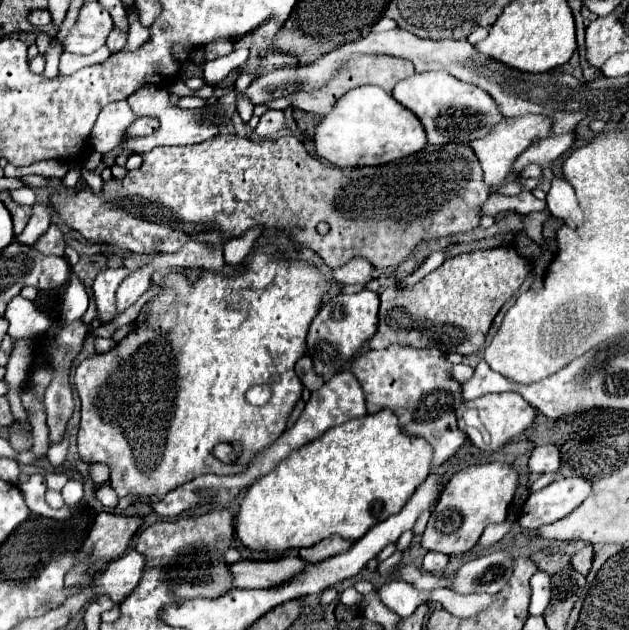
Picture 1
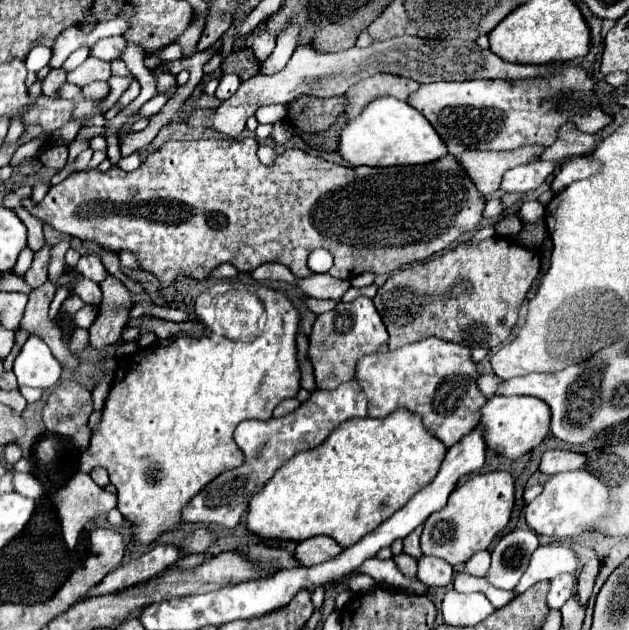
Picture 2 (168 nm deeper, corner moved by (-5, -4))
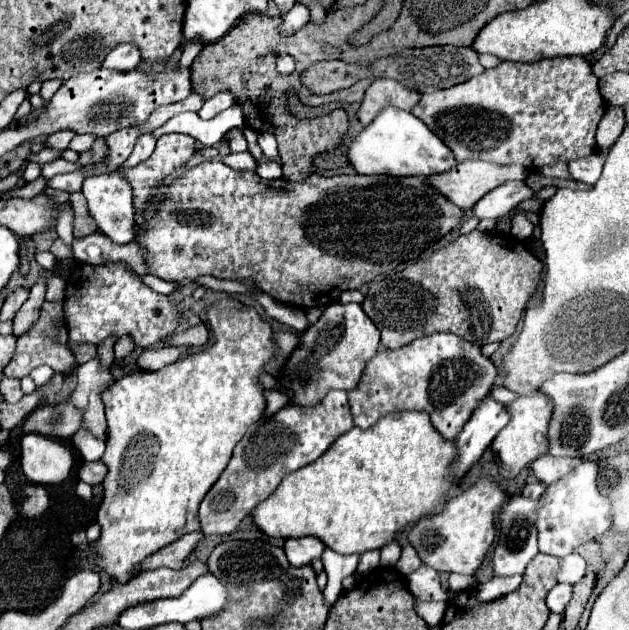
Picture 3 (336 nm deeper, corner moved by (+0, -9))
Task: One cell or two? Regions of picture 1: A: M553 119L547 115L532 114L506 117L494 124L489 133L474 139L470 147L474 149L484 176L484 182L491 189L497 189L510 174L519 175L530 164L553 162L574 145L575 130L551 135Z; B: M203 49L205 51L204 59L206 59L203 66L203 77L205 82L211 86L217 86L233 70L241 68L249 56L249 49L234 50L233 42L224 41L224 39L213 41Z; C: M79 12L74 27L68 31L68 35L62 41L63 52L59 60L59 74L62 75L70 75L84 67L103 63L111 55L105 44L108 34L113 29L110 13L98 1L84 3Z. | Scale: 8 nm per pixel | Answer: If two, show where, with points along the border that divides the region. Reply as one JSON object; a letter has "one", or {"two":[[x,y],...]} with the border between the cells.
{"A":{"two":[[551,135],[533,142],[515,160],[510,171],[511,173]]},"B":{"two":[[234,50],[224,56],[218,56],[205,62]]},"C":{"two":[[105,44],[86,54],[69,51],[63,52]]}}

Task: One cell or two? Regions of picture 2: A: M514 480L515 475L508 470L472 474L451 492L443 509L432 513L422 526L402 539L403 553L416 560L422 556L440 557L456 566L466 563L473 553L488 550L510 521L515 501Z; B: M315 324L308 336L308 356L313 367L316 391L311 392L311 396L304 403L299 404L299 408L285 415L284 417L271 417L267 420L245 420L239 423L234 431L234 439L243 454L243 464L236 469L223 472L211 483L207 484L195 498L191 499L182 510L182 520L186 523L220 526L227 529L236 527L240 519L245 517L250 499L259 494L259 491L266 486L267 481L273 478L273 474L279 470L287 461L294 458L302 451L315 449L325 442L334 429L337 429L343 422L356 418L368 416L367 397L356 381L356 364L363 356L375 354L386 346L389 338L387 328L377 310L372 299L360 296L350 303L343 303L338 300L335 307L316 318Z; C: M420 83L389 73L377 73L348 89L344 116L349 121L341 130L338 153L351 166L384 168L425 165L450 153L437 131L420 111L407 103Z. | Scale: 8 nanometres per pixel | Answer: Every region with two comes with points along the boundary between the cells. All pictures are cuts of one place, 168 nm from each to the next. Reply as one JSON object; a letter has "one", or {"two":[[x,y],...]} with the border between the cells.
{"A":{"two":[[422,526],[419,545],[423,555]]},"B":{"two":[[355,378],[343,381],[331,390],[316,389]]},"C":{"two":[[406,101],[390,95],[378,96],[371,100],[354,118],[349,120]]}}

